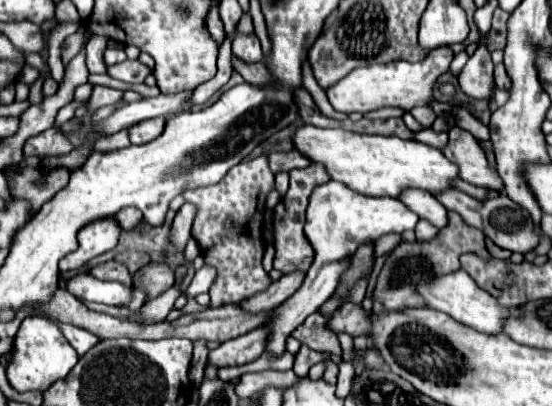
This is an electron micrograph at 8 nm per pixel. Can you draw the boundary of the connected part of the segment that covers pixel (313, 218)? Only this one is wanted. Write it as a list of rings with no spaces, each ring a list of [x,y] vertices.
[[[334,180],[314,188],[308,200],[304,234],[310,240],[312,248],[316,250],[316,258],[298,292],[294,292],[290,300],[274,308],[270,320],[264,324],[266,328],[270,328],[270,344],[266,344],[266,352],[270,352],[274,358],[280,358],[286,352],[286,338],[332,296],[342,272],[348,268],[350,258],[354,256],[360,244],[368,240],[376,242],[382,234],[388,232],[402,234],[404,230],[414,230],[416,222],[418,216],[396,198],[364,196],[350,190],[346,184]]]

